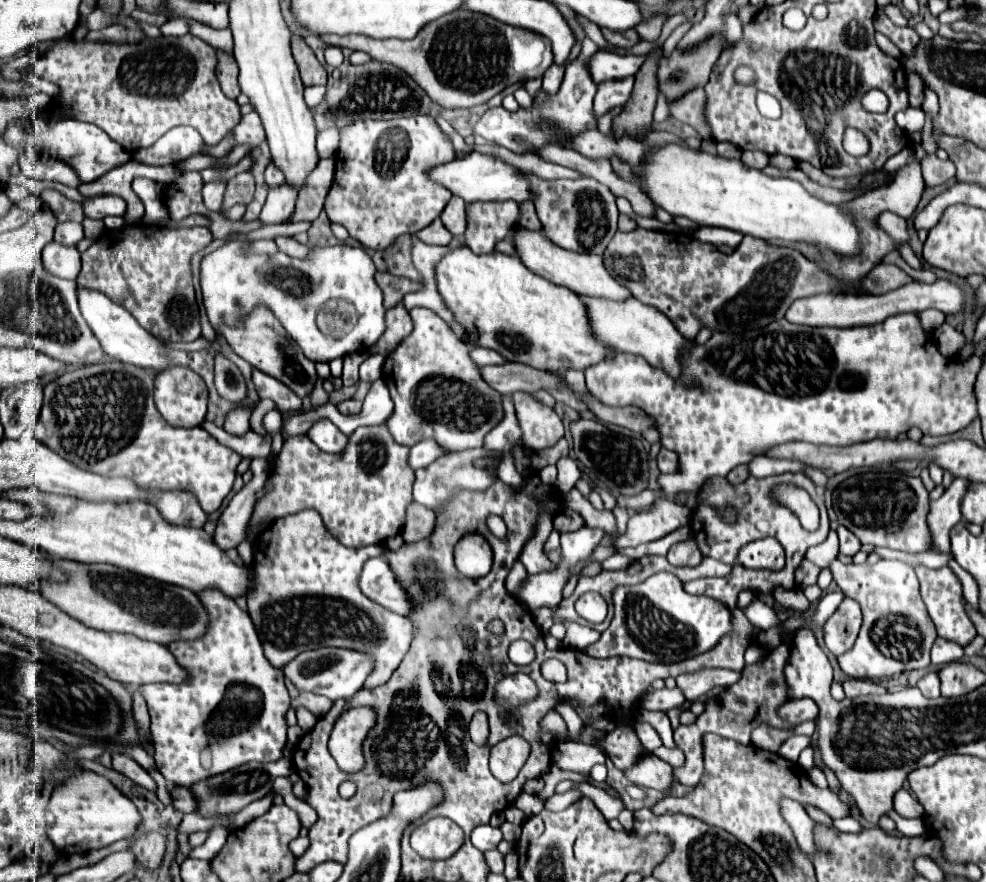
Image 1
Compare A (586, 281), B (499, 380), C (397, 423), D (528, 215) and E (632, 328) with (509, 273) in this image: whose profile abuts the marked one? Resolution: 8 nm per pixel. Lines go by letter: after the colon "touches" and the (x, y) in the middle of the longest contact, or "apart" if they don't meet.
A: touches (544, 277)
B: touches (528, 365)
C: touches (466, 342)
D: apart
E: touches (590, 324)

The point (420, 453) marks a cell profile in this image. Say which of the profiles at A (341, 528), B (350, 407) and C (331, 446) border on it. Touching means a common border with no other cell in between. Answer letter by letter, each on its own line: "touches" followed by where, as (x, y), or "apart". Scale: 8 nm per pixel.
A: touches (408, 460)
B: apart
C: apart

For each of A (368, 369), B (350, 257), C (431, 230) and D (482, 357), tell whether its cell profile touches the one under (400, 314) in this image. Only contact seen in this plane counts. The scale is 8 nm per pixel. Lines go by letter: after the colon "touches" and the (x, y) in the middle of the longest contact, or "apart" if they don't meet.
A: touches (377, 353)
B: touches (382, 333)
C: apart
D: apart

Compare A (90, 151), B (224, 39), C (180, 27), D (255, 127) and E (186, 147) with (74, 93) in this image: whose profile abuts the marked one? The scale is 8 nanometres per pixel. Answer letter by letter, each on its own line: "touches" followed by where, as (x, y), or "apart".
A: touches (91, 123)
B: touches (203, 40)
C: touches (175, 36)
D: touches (235, 125)
E: touches (168, 131)

